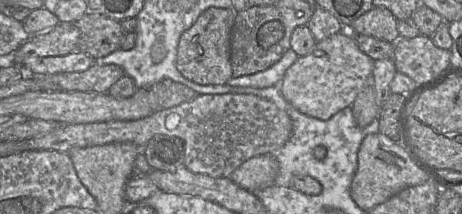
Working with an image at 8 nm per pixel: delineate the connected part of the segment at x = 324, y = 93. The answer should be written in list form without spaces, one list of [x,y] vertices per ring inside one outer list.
[[[344,29],[316,42],[313,50],[288,68],[277,84],[284,98],[301,113],[329,120],[346,107],[351,107],[366,80],[372,76],[374,60],[358,47],[354,35]]]

